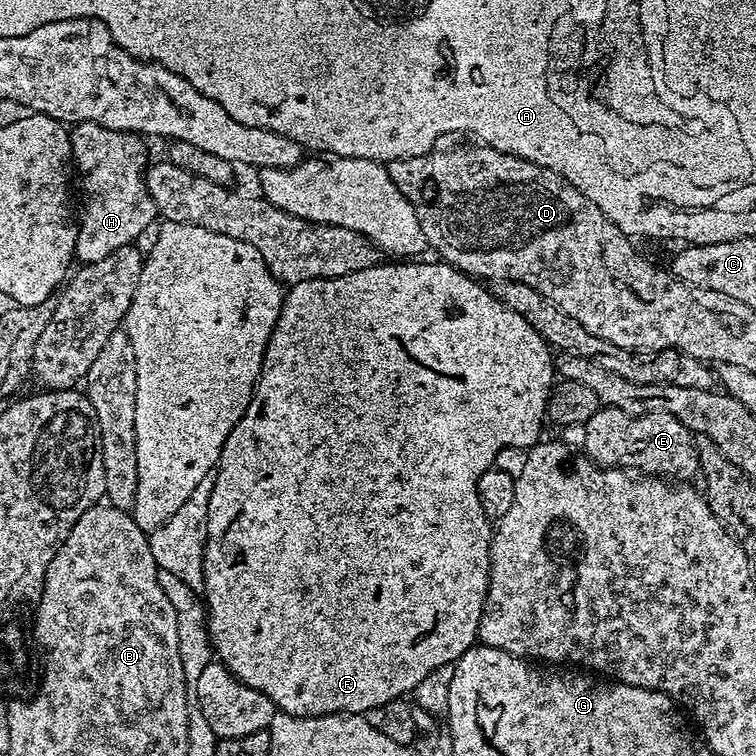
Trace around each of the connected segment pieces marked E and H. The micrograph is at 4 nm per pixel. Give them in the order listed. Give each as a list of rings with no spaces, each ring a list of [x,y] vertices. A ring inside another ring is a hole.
[[[602,406],[584,424],[586,426],[586,442],[582,445],[583,455],[593,464],[601,468],[622,468],[635,470],[640,474],[647,474],[657,478],[667,478],[672,482],[688,482],[700,471],[696,438],[685,424],[678,422],[665,412],[651,412],[641,416],[631,416],[617,408]]]
[[[82,122],[75,125],[71,129],[70,139],[72,141],[72,159],[71,163],[74,165],[74,172],[80,175],[80,188],[84,191],[84,213],[79,213],[78,227],[76,229],[76,255],[75,259],[81,265],[93,264],[94,262],[102,262],[102,258],[106,258],[106,254],[114,254],[114,250],[118,250],[127,244],[136,244],[139,241],[139,236],[147,230],[152,224],[152,219],[157,219],[158,213],[154,206],[154,198],[150,198],[148,193],[148,186],[146,183],[146,165],[149,163],[150,157],[144,153],[144,144],[146,144],[145,137],[135,132],[119,132],[118,130],[110,130],[106,126],[98,126],[94,122]]]

